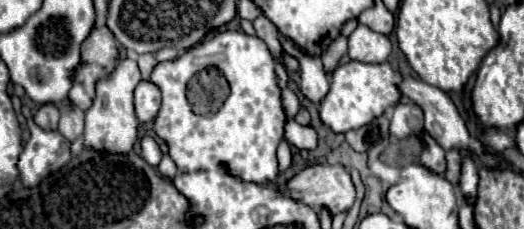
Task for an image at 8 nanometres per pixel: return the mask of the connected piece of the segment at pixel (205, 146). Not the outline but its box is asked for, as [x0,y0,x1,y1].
[151,32,287,186]

